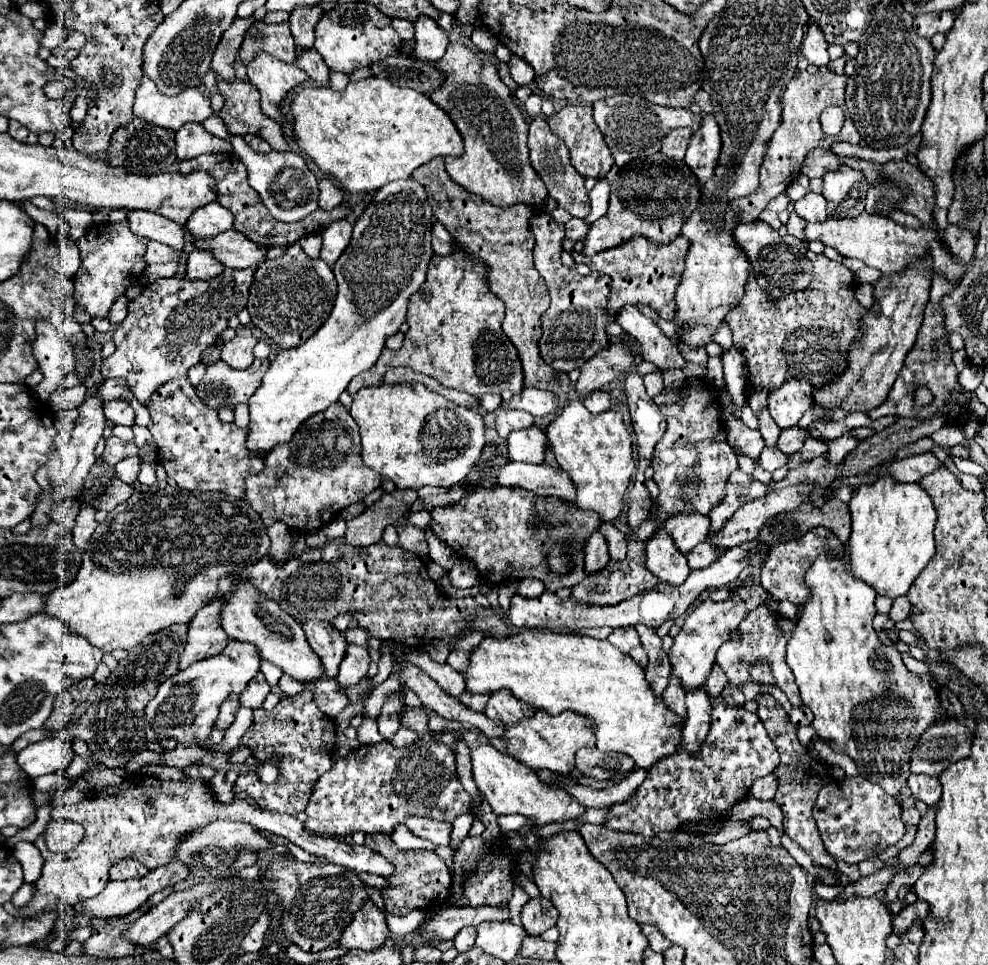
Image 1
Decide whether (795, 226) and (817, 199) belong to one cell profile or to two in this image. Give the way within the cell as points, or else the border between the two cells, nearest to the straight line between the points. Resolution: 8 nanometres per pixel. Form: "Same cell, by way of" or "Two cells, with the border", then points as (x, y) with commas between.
Two cells, with the border (791, 210), (797, 212), (797, 214), (799, 214), (801, 218), (805, 218), (805, 220), (808, 223)

